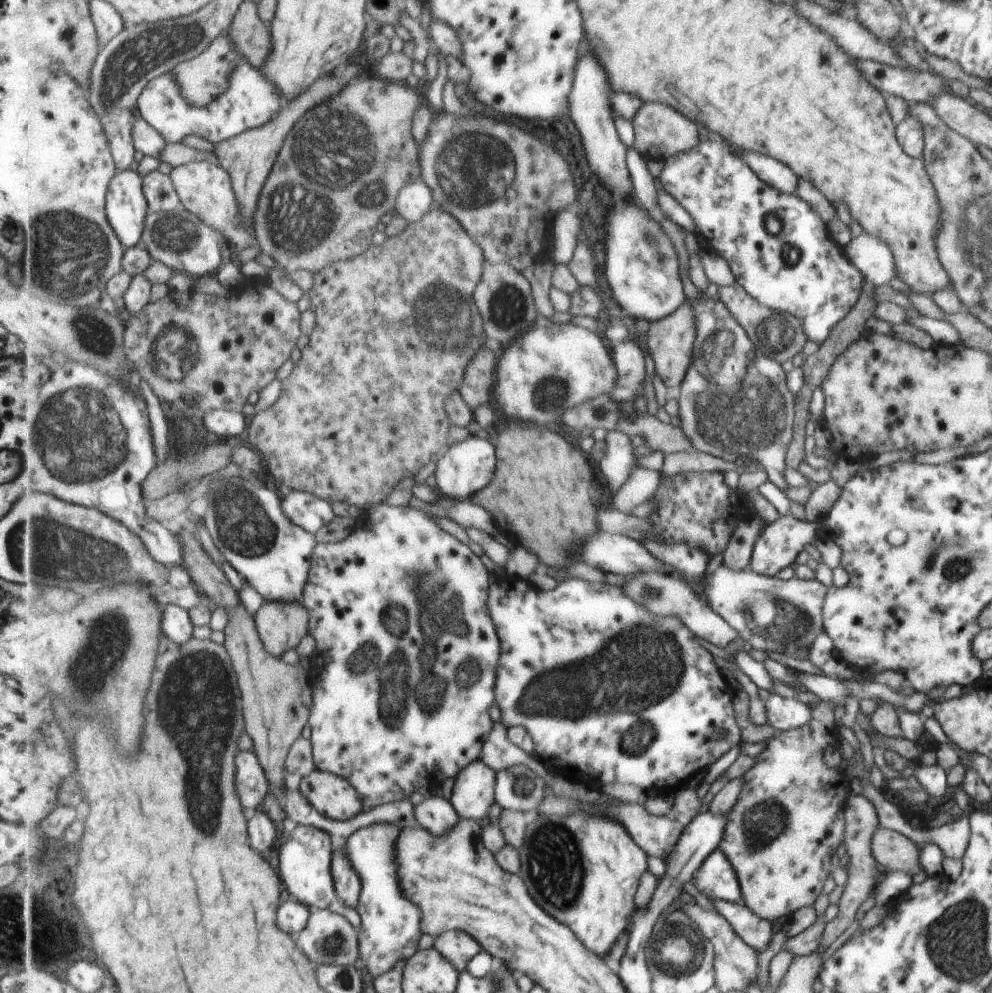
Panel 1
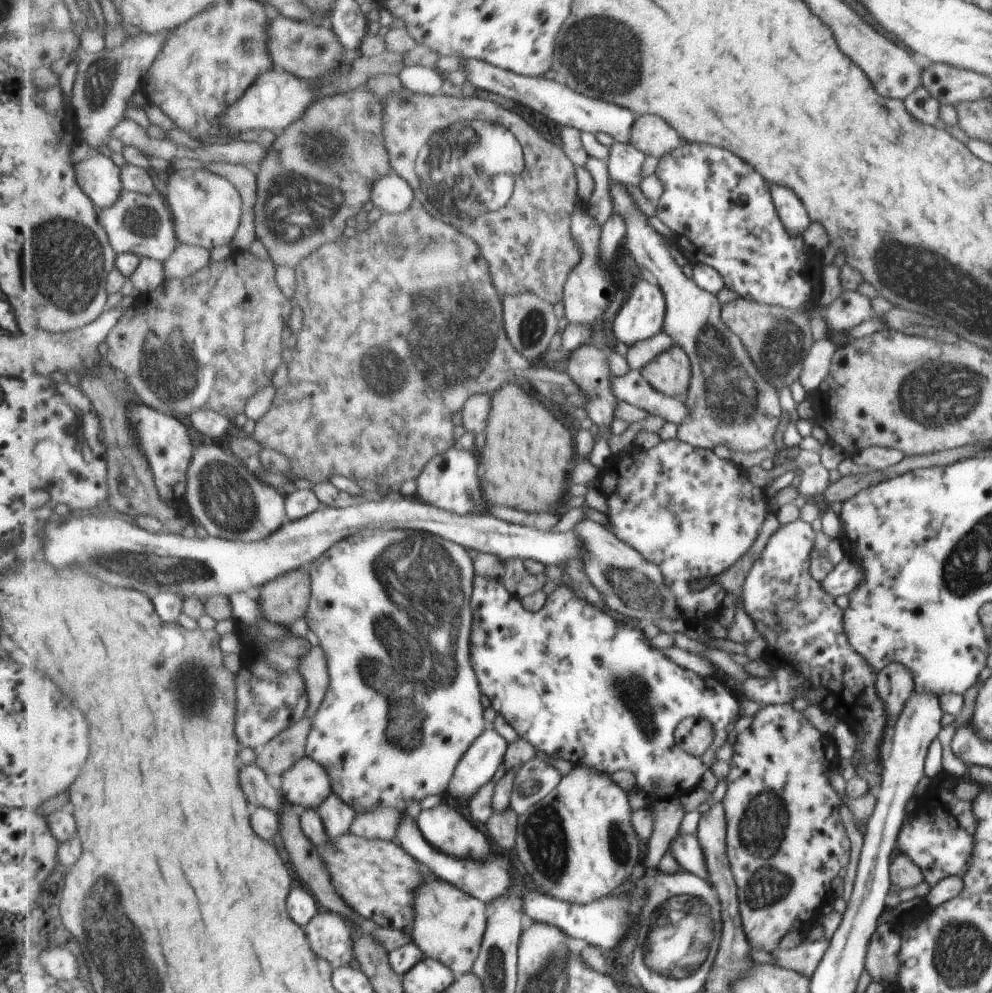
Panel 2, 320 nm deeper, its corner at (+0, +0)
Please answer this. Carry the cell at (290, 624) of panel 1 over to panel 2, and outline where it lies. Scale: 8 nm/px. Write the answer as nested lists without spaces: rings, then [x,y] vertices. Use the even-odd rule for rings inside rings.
[[[301,568],[263,586],[258,593],[258,603],[266,619],[288,628],[295,620],[308,614],[311,597],[311,575],[308,568]]]

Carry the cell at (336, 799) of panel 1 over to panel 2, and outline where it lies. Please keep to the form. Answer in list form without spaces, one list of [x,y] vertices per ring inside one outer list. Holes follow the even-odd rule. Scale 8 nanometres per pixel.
[[[309,756],[298,760],[279,779],[285,800],[298,809],[315,809],[333,791],[330,774]]]

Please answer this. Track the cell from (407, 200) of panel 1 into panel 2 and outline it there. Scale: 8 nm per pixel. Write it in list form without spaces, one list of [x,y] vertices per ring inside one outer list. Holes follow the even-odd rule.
[[[395,172],[374,182],[370,200],[382,213],[401,214],[410,209],[415,194],[407,179]]]

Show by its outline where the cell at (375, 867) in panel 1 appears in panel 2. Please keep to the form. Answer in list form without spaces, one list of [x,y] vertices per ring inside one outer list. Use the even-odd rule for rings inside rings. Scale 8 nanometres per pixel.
[[[379,807],[378,809],[366,810],[365,812],[356,813],[350,832],[366,839],[391,841],[393,838],[398,838],[398,828],[404,820],[404,816],[405,813],[398,808]]]

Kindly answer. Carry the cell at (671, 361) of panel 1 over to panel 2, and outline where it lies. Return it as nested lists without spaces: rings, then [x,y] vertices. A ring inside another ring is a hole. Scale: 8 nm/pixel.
[[[674,344],[641,371],[655,390],[686,402],[691,366],[683,347]]]

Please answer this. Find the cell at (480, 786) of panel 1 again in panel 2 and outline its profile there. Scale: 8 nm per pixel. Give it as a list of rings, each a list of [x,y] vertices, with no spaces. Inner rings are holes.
[[[487,728],[458,764],[449,794],[454,798],[470,800],[482,786],[495,778],[499,766],[505,760],[509,745],[508,740],[497,729]]]

